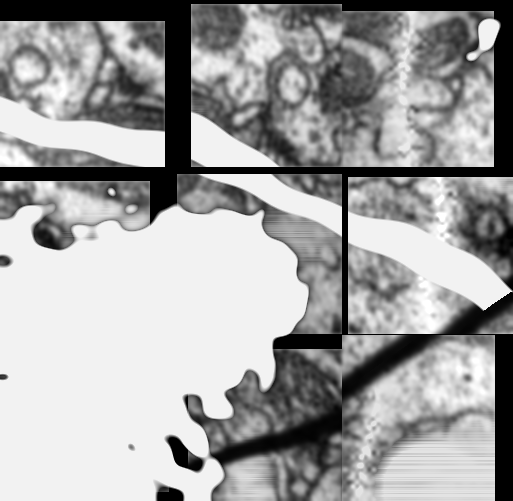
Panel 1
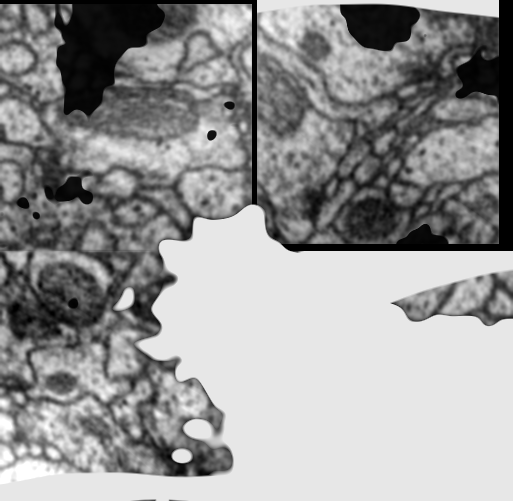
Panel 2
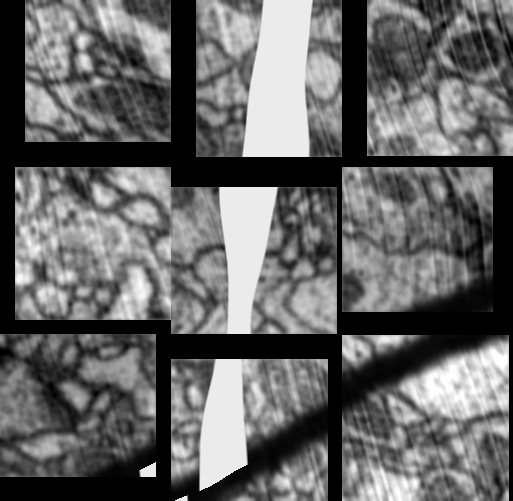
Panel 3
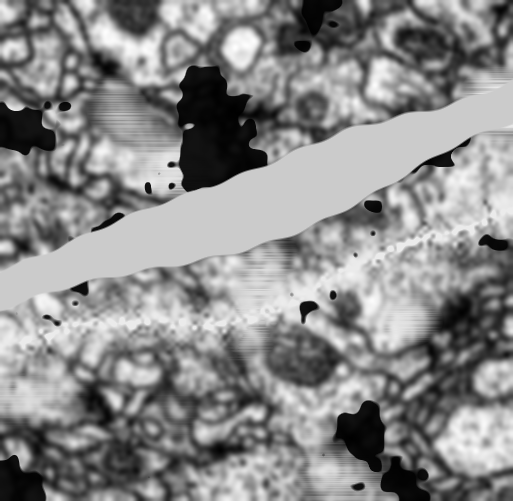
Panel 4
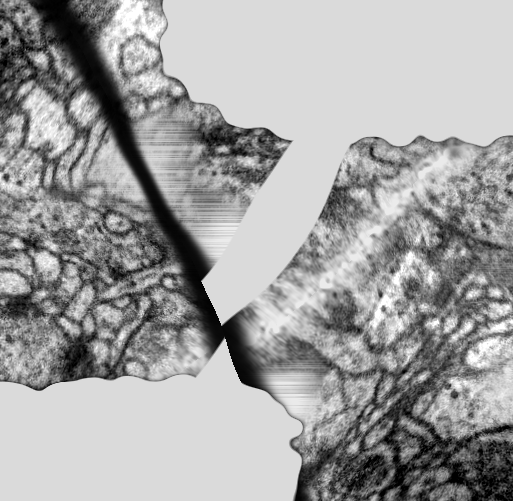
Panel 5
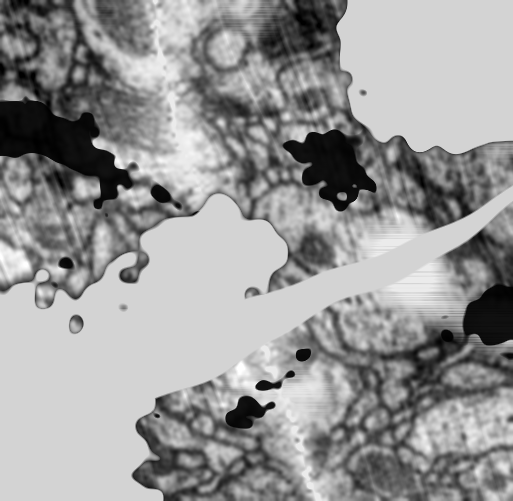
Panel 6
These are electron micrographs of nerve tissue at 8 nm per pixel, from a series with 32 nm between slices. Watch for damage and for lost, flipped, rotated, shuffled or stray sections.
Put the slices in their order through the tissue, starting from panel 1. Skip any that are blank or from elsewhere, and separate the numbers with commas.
1, 6, 2, 3, 4, 5

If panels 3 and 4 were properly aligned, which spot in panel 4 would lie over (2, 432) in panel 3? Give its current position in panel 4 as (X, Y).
(39, 427)

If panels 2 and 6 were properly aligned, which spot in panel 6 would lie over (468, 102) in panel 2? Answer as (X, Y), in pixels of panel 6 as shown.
(488, 368)

